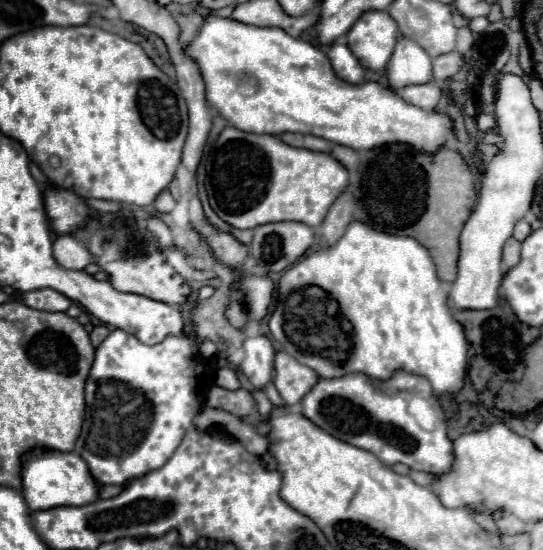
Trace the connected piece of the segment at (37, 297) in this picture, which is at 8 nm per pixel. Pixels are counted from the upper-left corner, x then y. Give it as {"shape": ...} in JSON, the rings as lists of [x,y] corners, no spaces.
{"shape":[[[38,289],[38,291],[28,291],[20,293],[20,301],[32,309],[44,309],[44,311],[62,311],[66,313],[72,301],[64,297],[62,293],[54,289]]]}

